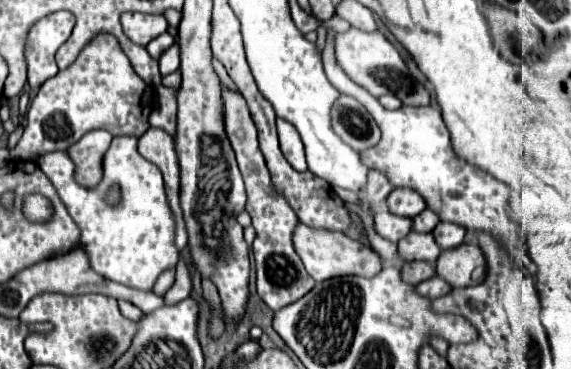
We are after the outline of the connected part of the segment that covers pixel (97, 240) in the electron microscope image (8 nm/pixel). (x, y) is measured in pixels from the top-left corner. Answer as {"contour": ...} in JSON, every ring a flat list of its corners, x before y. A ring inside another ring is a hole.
{"contour":[[136,137,112,139,104,157,104,179,94,189,86,189,74,181,74,163,64,151,46,153,38,159,38,165,54,183,70,217,80,227,80,247,88,253,92,269,106,279,150,291,162,271,176,267,178,249,174,247,174,219,162,173,154,163,140,157,136,143],[112,185,120,185,118,205,106,203,106,193]]}

